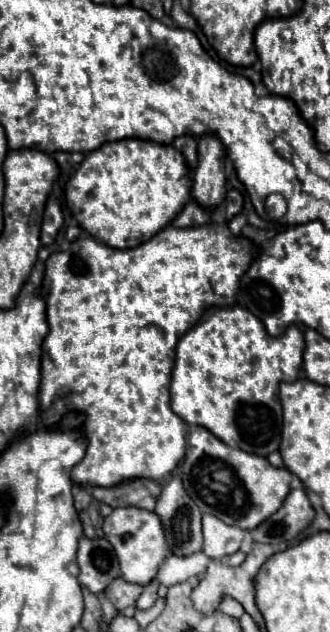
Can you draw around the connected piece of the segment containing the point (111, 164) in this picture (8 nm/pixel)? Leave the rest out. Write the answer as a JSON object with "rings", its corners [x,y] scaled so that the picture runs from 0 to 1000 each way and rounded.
{"rings":[[[367,220],[318,226],[300,236],[258,245],[227,277],[203,286],[197,318],[239,359],[282,372],[294,381],[342,394],[397,394],[452,381],[470,369],[506,359],[524,343],[555,331],[573,315],[579,280],[555,245],[524,229],[482,229],[433,220]]]}

